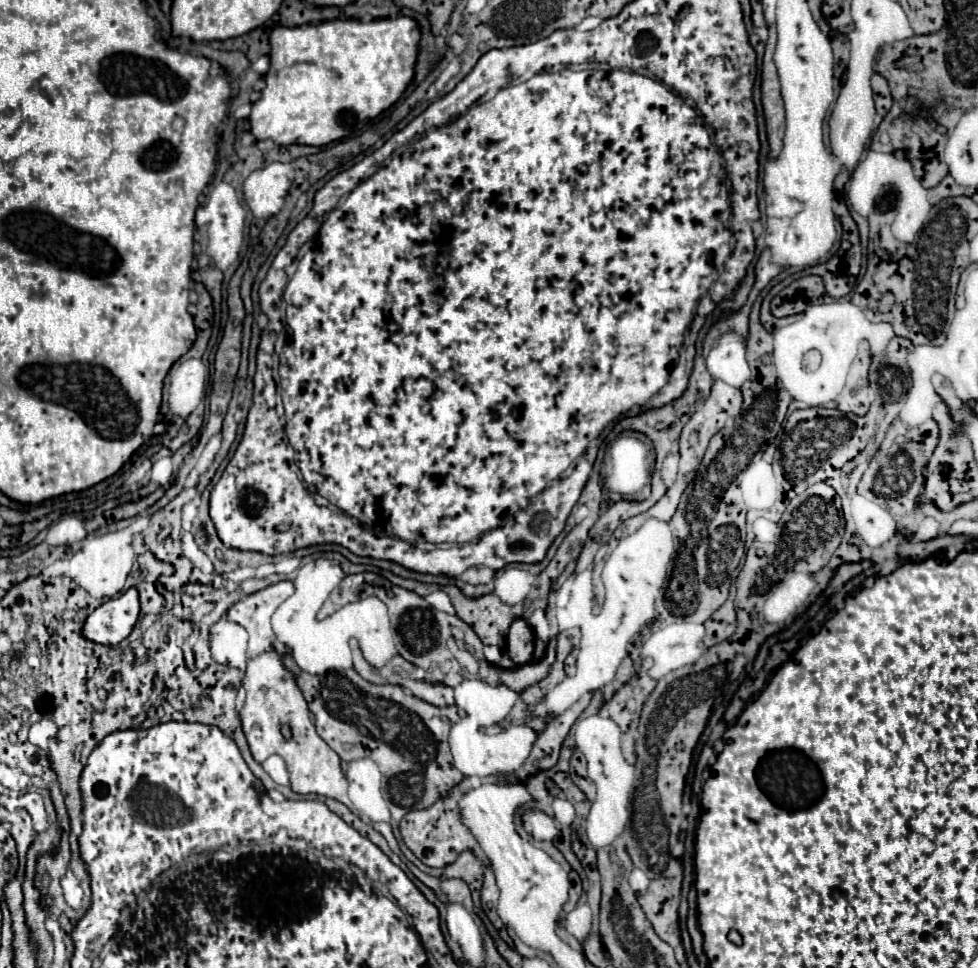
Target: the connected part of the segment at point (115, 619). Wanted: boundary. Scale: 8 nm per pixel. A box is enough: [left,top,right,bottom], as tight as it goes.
[84,587,140,645]

